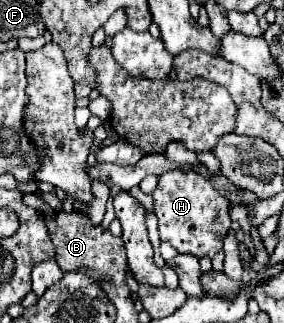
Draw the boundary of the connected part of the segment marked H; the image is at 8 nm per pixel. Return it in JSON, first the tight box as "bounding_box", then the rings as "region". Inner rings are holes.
{"bounding_box":[151,171,231,257],"region":[[[167,171],[159,177],[155,191],[151,193],[155,215],[159,219],[161,241],[171,243],[179,253],[189,253],[195,257],[215,257],[223,249],[223,239],[231,227],[229,207],[231,203],[213,189],[205,179],[197,179],[193,171]]]}

